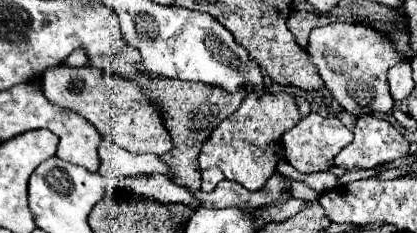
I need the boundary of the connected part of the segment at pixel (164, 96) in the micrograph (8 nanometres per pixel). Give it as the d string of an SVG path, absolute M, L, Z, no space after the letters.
M137 76L133 82L137 84L137 88L141 88L147 102L151 102L157 108L165 128L171 134L173 148L167 154L159 156L169 166L169 180L177 182L177 186L199 190L201 172L199 172L197 156L201 152L201 146L203 142L207 142L215 126L219 126L219 122L223 122L241 106L247 92L239 90L237 94L227 94L221 88L205 86L201 82L183 82L183 80L167 80L167 78L151 80L147 76Z

